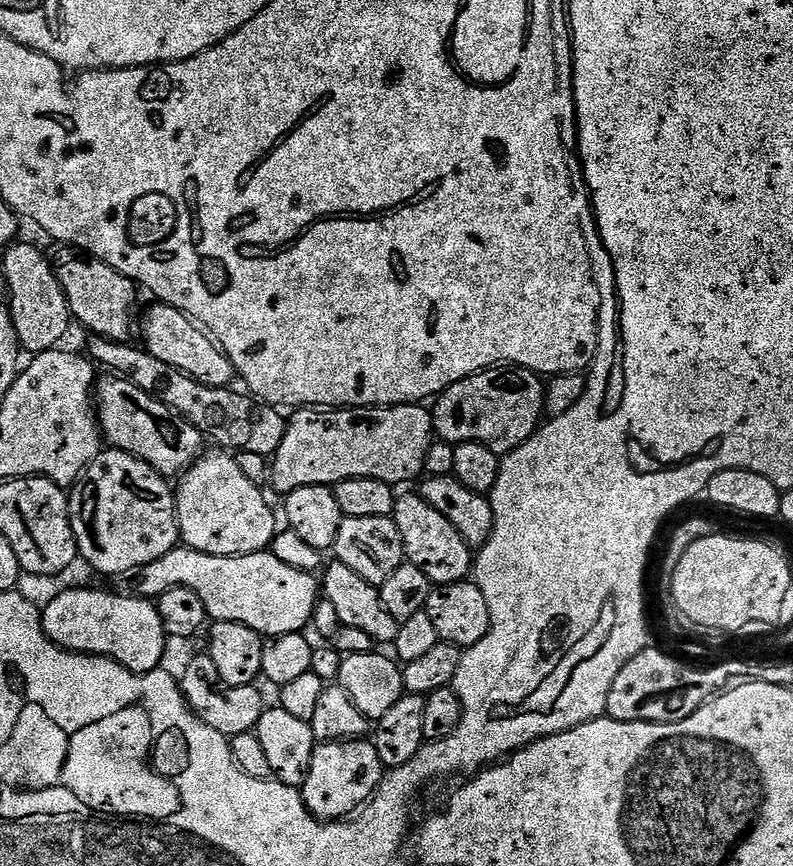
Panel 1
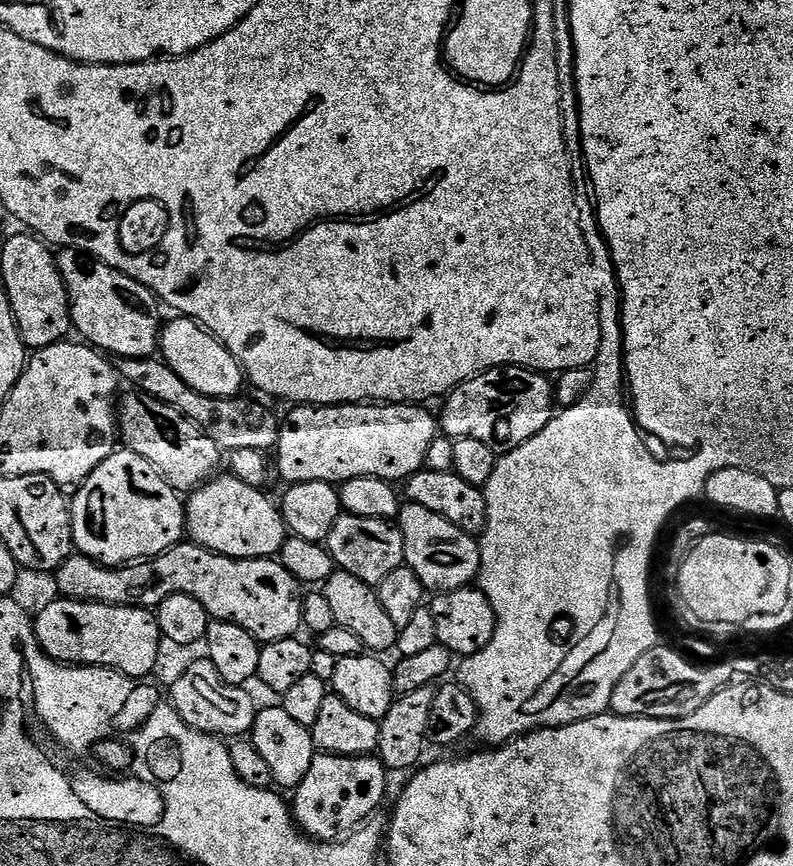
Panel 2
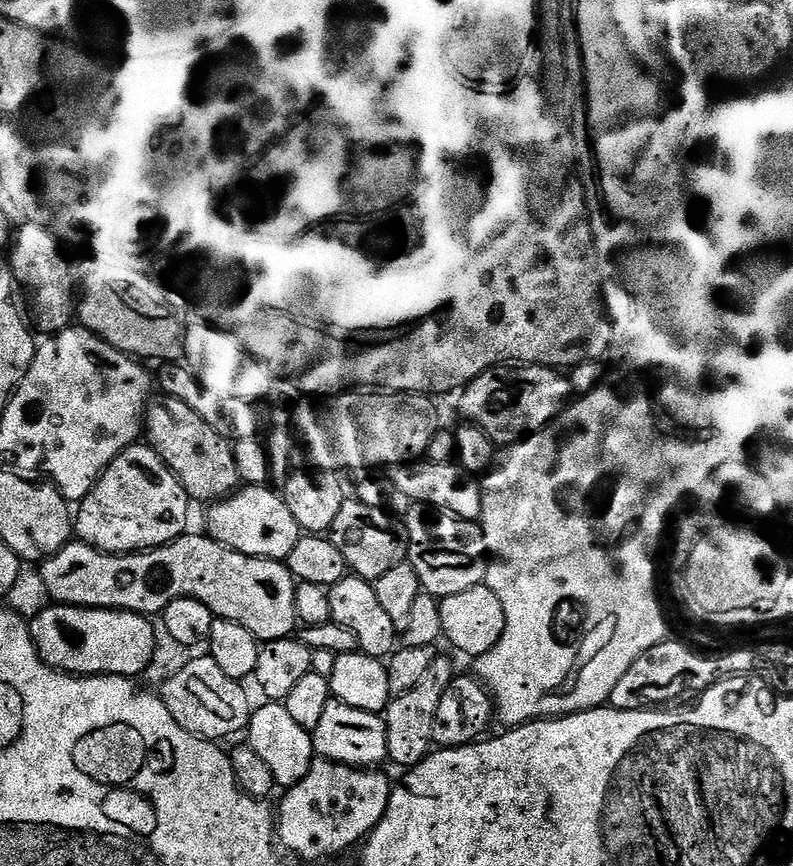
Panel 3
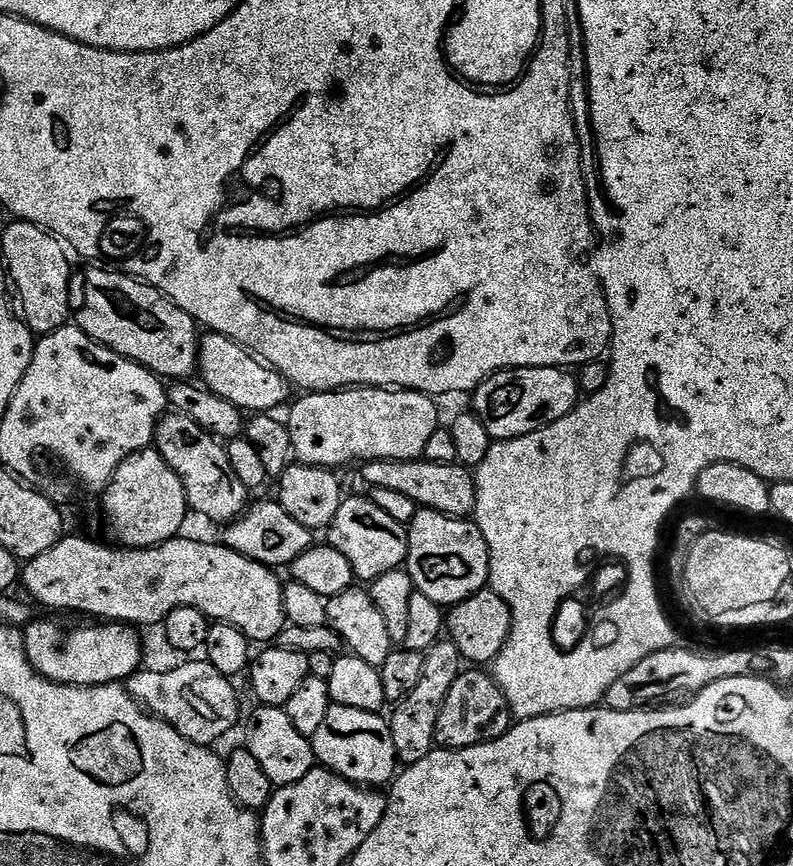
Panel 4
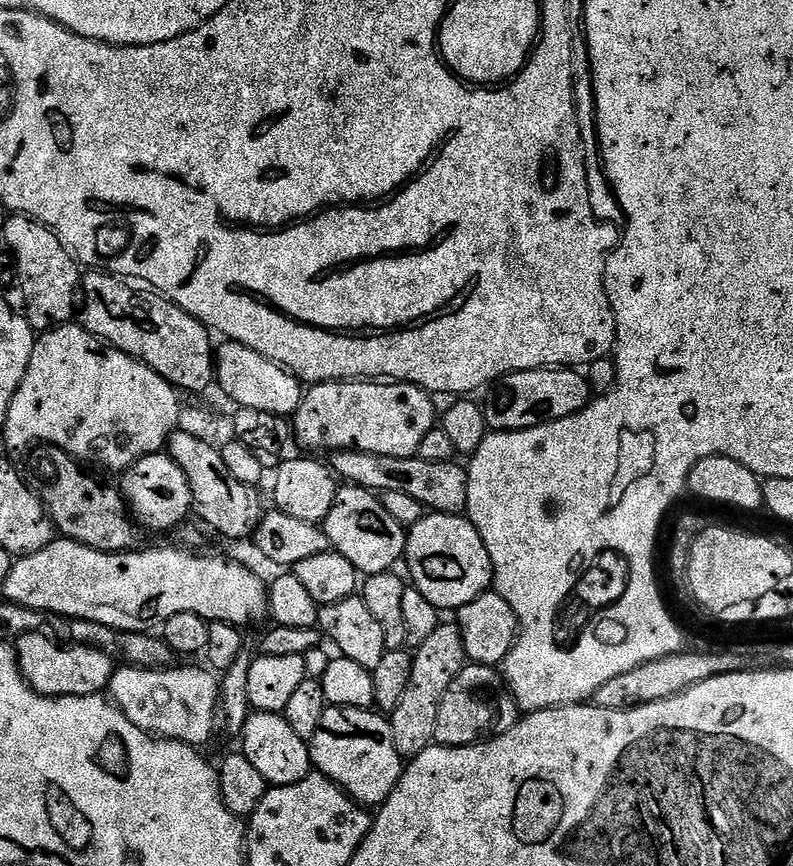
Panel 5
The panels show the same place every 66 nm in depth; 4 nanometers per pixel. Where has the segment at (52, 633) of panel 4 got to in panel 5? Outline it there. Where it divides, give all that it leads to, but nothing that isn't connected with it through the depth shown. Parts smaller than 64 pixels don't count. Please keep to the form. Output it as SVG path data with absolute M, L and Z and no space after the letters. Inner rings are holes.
M40 632L17 636L14 647L25 682L43 696L94 696L103 693L112 680L113 657L106 655L101 648L57 644Z

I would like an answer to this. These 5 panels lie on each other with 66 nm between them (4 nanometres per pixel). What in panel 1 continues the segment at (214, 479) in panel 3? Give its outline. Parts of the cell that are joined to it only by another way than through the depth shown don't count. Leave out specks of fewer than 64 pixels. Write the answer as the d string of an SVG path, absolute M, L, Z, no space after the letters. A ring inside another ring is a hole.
M115 374L105 377L94 389L96 419L100 422L103 439L107 443L109 440L112 443L109 445L115 451L144 460L163 477L179 477L201 455L205 447L203 444L206 444L204 433L198 431L186 418L179 416L170 406L146 394L146 390L142 390L134 382Z

